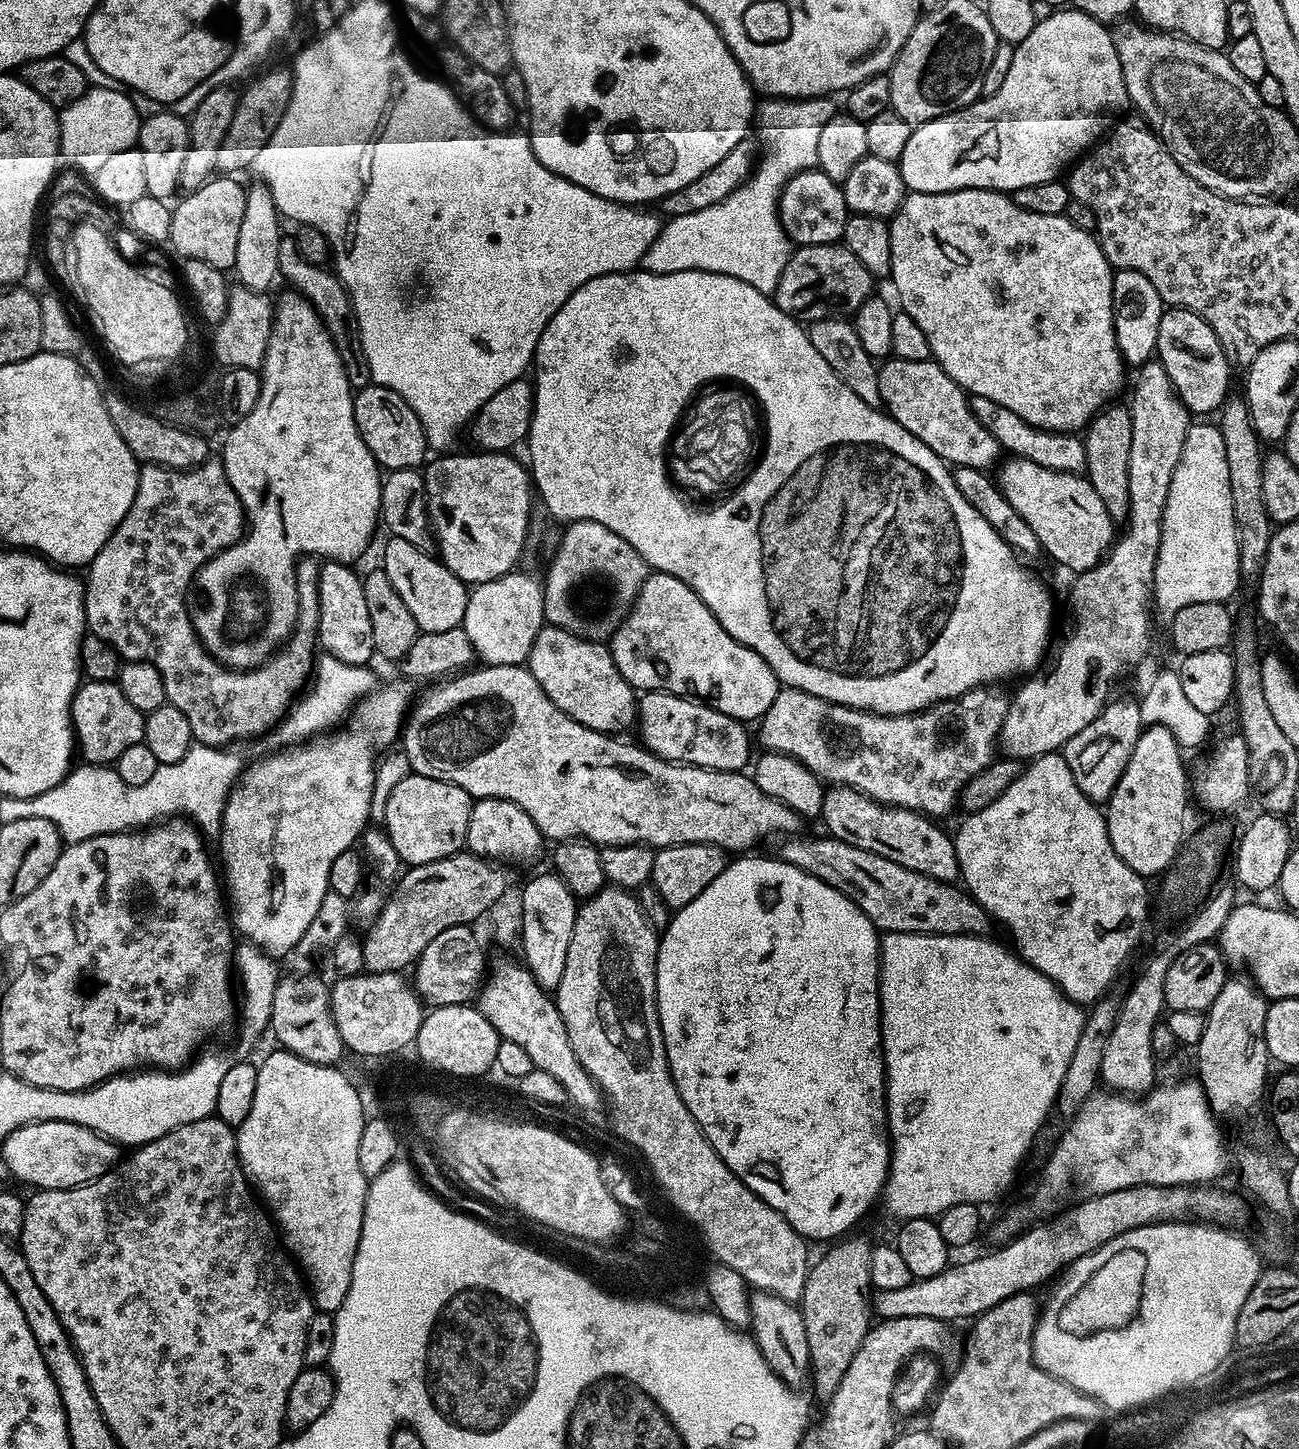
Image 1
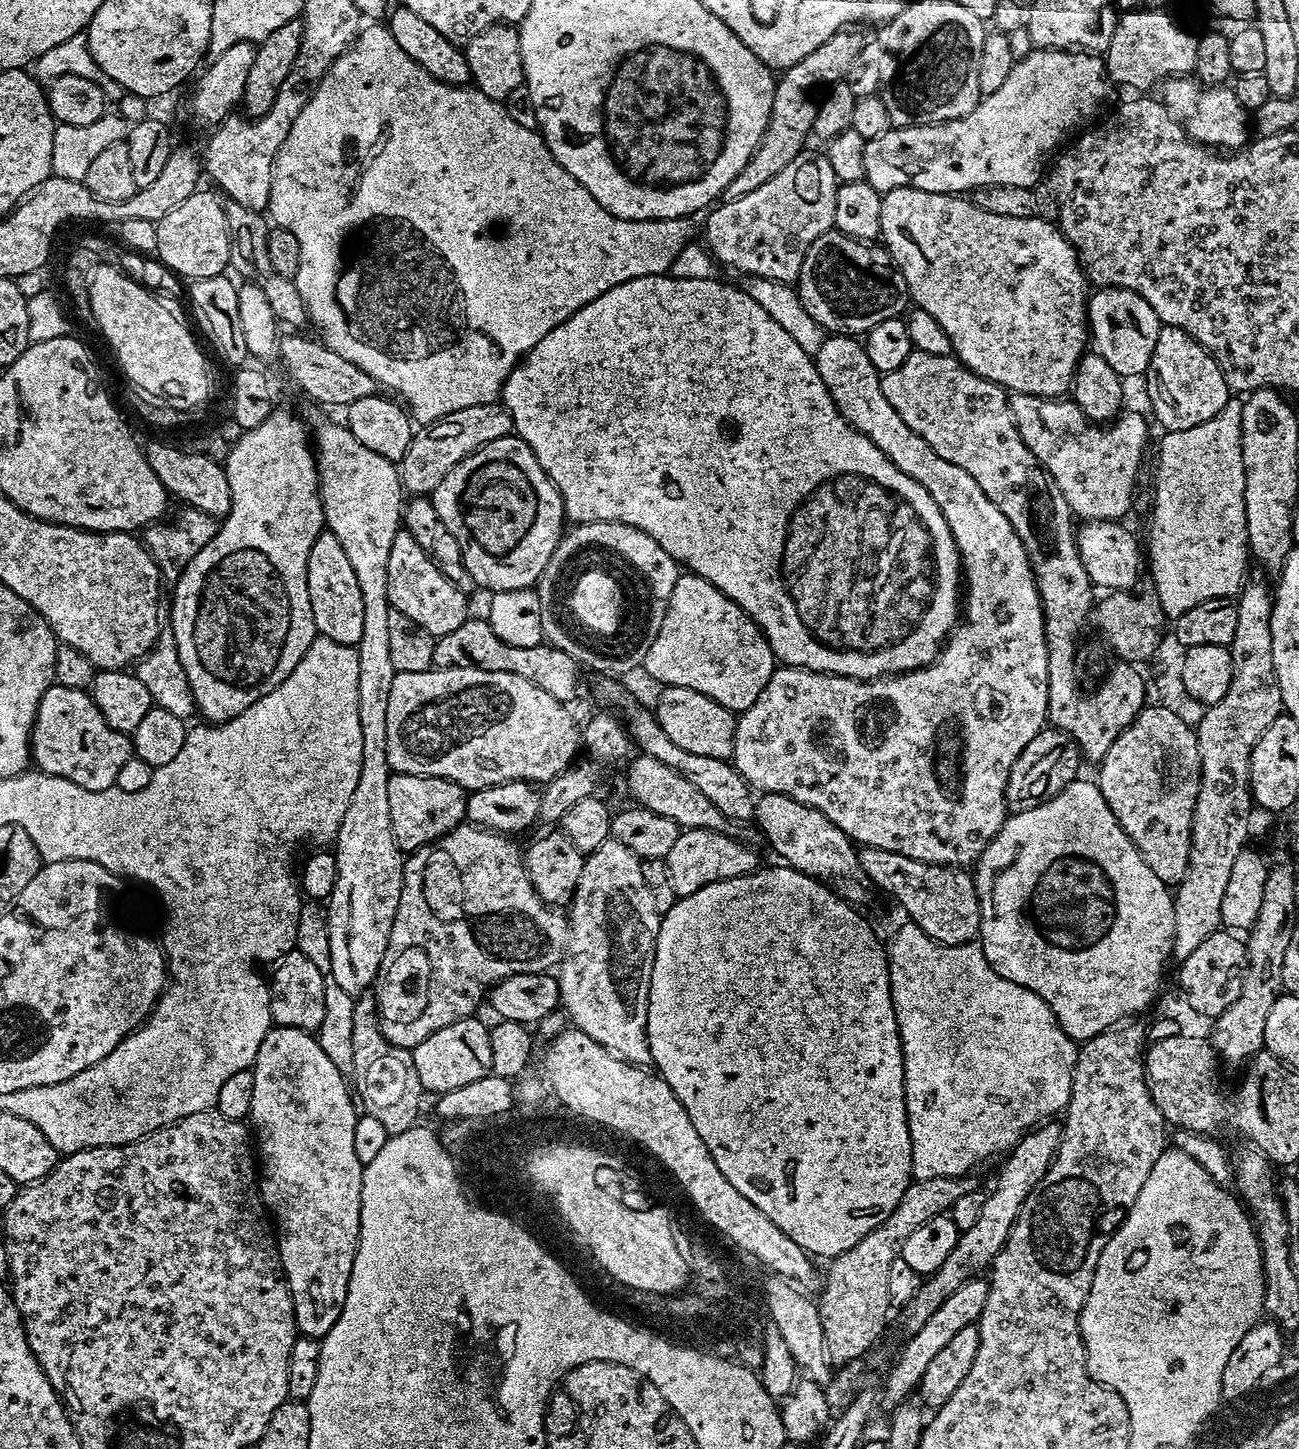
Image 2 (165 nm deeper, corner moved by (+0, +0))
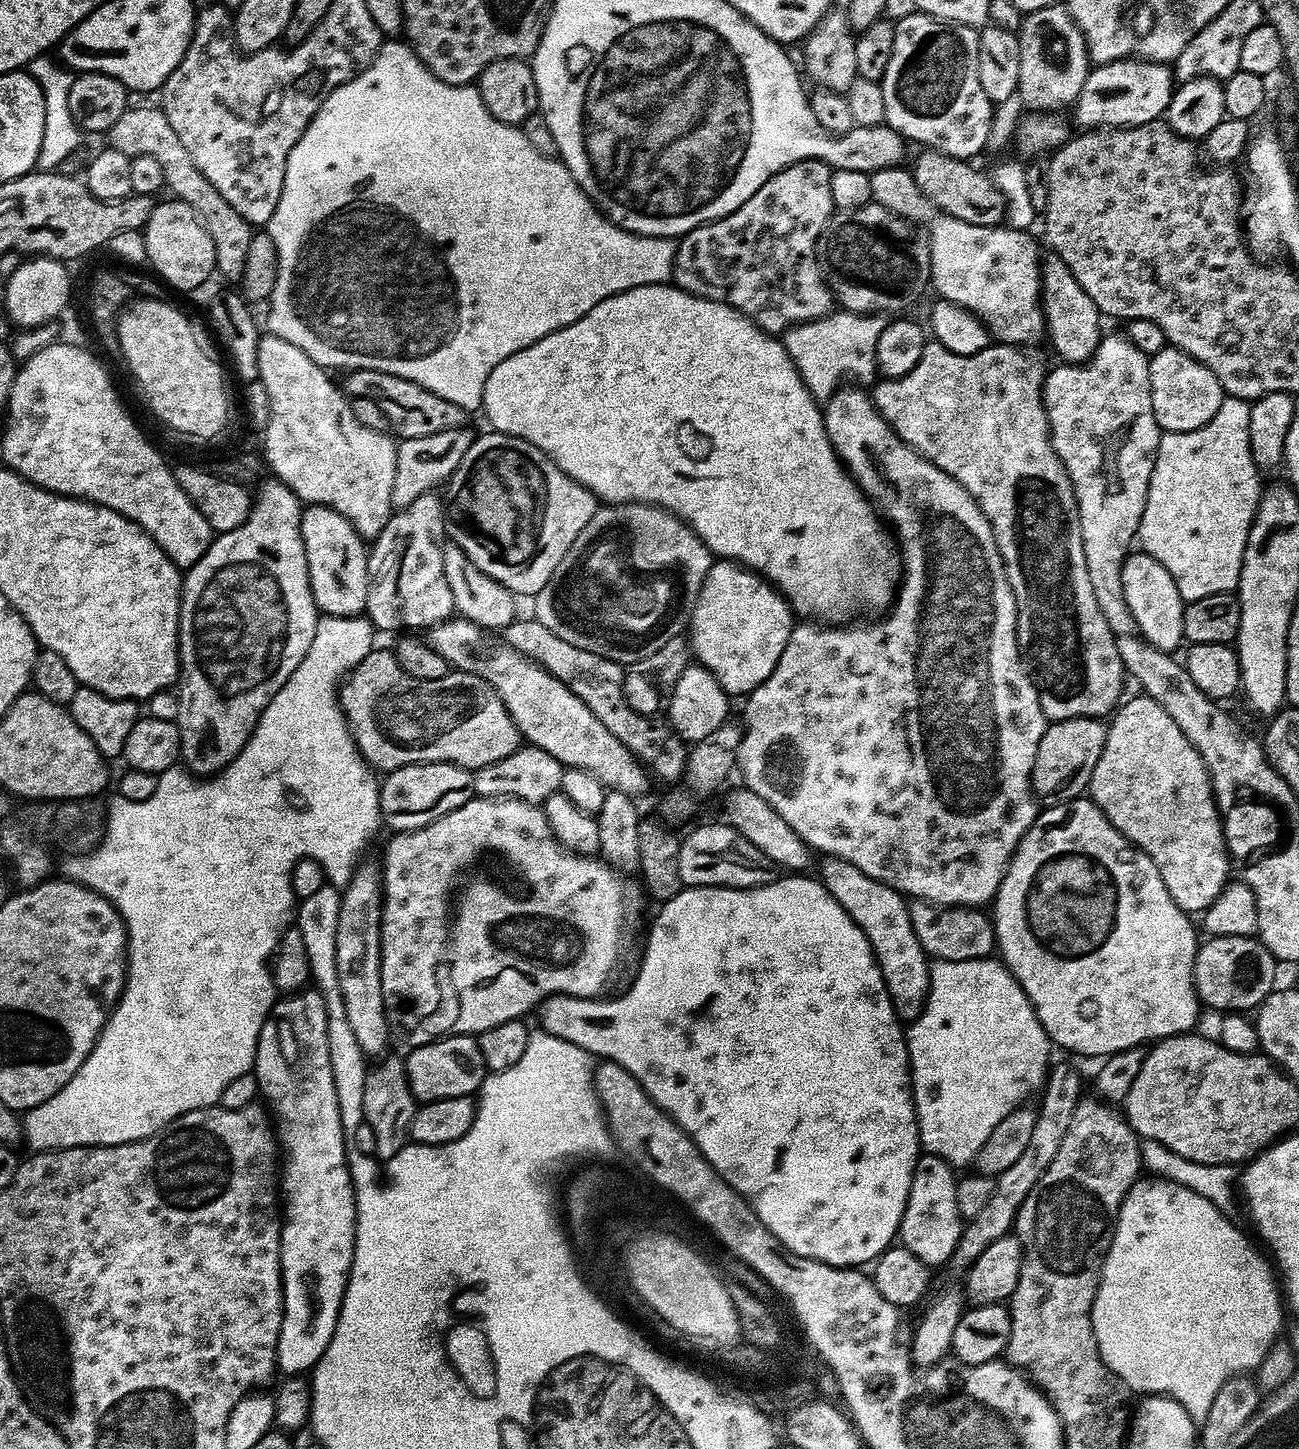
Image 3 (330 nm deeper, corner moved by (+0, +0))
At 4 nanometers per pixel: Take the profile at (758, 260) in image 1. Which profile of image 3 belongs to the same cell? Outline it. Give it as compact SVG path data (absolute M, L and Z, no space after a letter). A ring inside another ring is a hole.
M836 310L820 320L795 324L783 333L782 343L809 394L824 402L845 382L864 382L860 380L876 372L878 334L882 334L885 323L880 314L859 316L856 312Z

